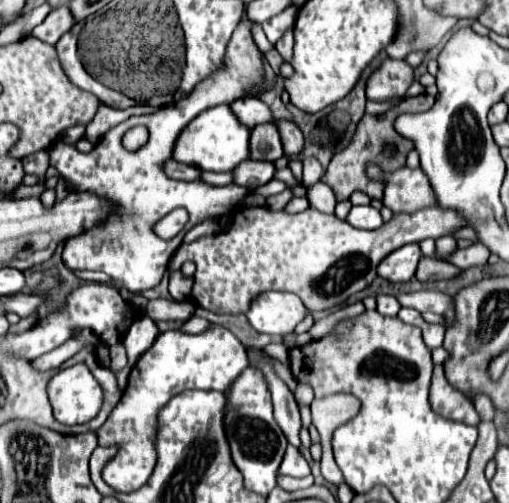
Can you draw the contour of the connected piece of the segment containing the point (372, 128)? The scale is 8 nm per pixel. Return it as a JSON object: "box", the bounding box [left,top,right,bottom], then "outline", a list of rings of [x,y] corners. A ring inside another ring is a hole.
{"box":[322,93,434,201],"outline":[[[424,93],[424,95],[418,95],[418,97],[406,97],[400,105],[388,109],[384,115],[378,115],[378,117],[364,115],[362,121],[358,123],[358,129],[356,129],[350,145],[344,151],[340,151],[338,155],[332,157],[328,169],[326,169],[324,177],[322,177],[322,181],[332,187],[334,195],[336,195],[336,201],[348,201],[354,191],[362,191],[362,193],[370,195],[372,199],[382,199],[384,185],[382,183],[374,183],[374,181],[370,181],[366,177],[366,165],[368,165],[368,161],[396,161],[396,163],[402,161],[402,165],[404,165],[406,155],[414,149],[414,141],[398,135],[396,129],[394,129],[394,121],[402,113],[424,113],[432,105],[434,105],[434,97]],[[388,145],[394,147],[394,155],[386,155],[386,147]]]}

